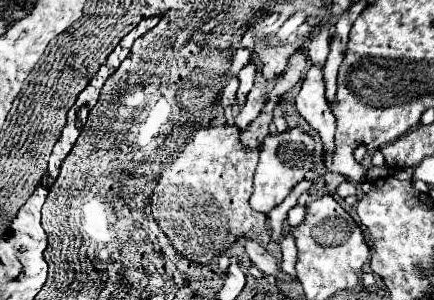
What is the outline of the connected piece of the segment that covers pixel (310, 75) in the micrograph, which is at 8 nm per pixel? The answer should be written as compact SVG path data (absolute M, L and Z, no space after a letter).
M319 64L309 66L305 72L301 90L295 98L297 112L309 122L313 130L319 132L325 150L333 152L333 136L335 136L335 118L329 110L327 98L325 98L325 84L323 84L323 68Z

